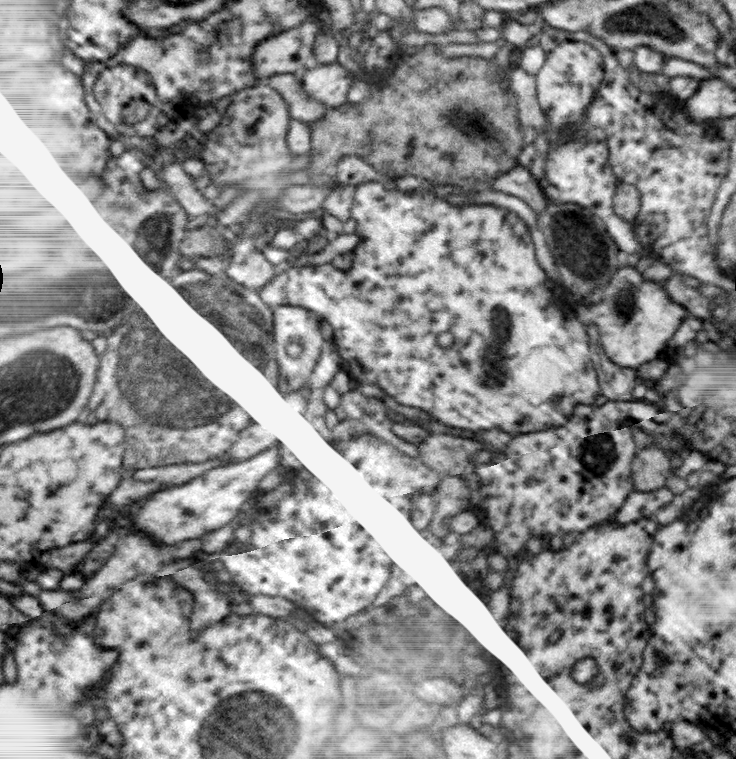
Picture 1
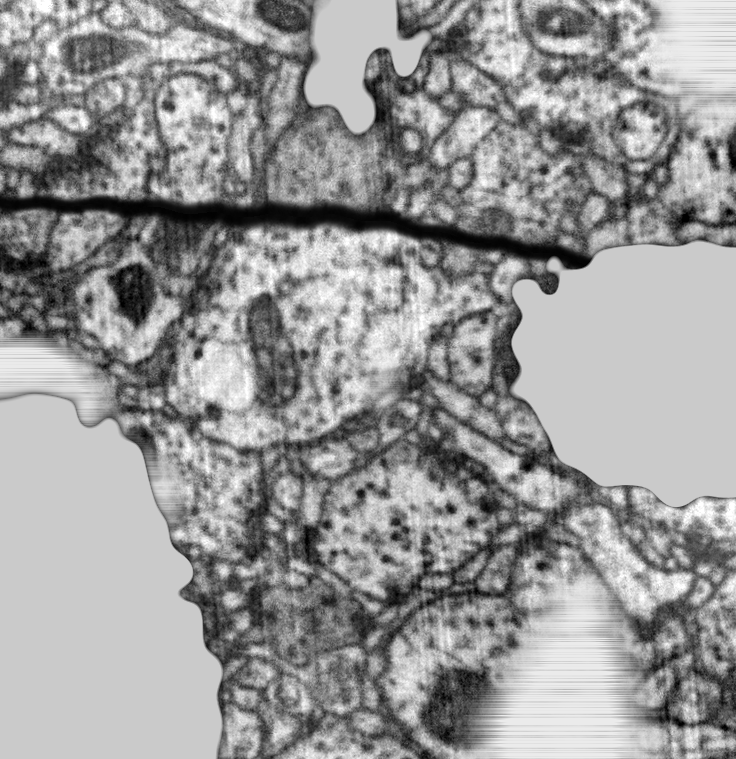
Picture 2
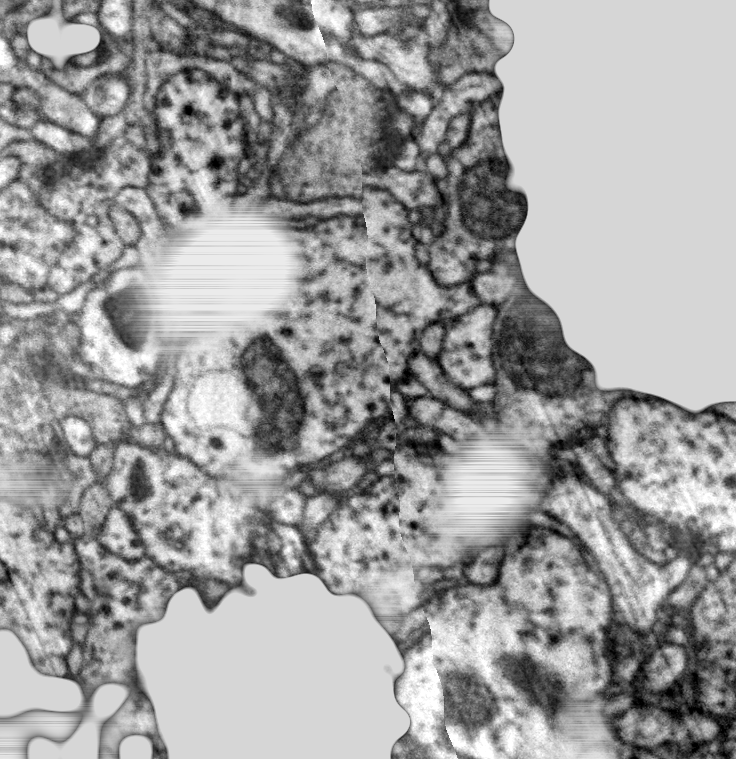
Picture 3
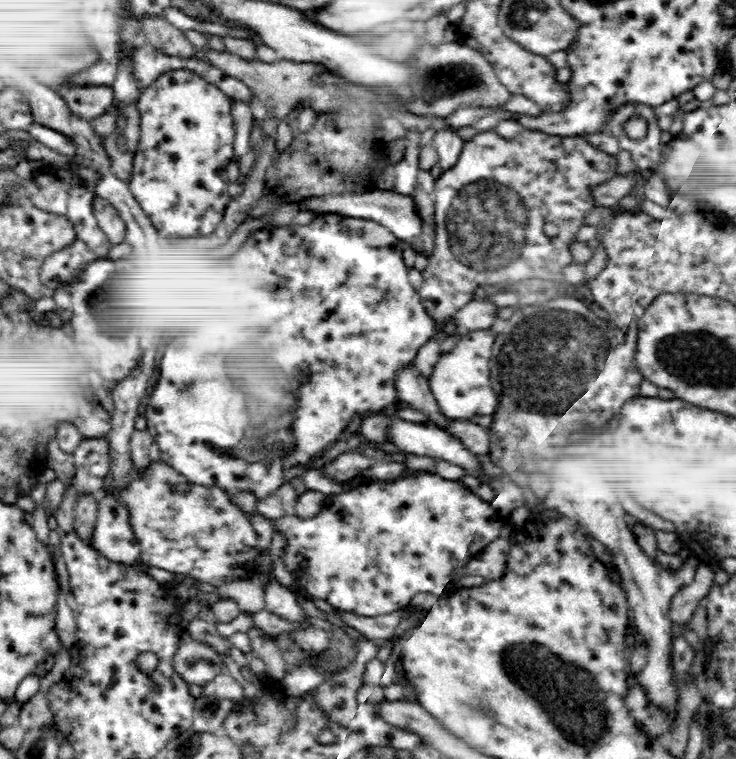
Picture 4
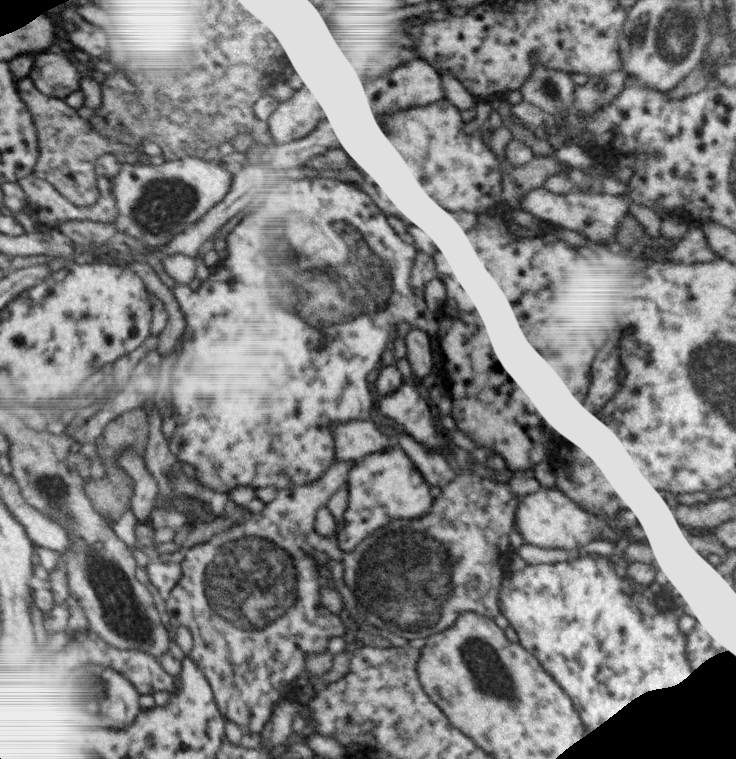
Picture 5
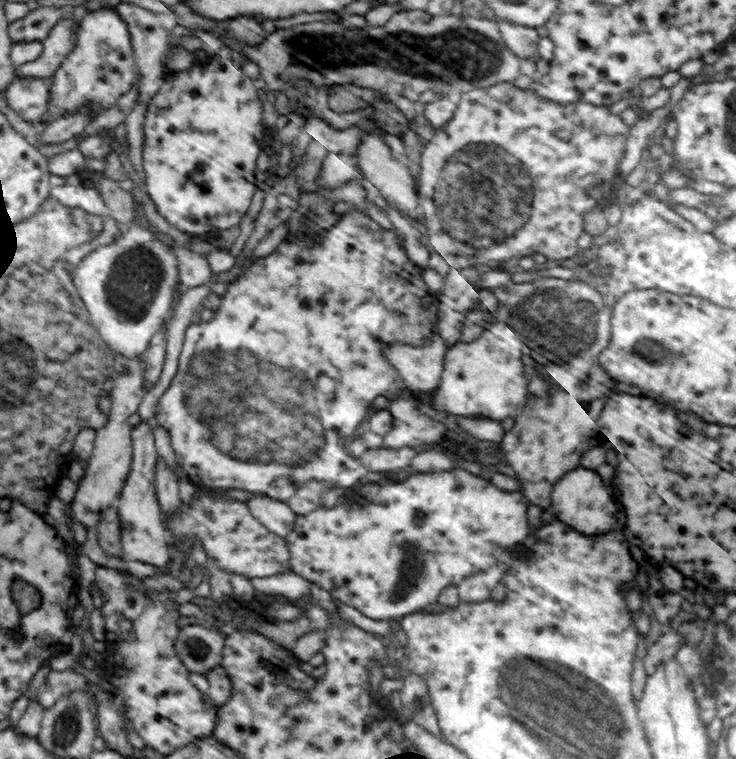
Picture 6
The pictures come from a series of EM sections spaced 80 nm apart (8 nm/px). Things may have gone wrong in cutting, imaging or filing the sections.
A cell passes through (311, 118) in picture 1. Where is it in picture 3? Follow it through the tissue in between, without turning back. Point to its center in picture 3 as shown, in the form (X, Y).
(474, 88)

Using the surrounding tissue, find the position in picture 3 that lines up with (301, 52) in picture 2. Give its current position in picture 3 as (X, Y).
(307, 48)

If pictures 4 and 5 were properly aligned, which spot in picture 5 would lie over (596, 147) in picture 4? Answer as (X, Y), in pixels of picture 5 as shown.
(233, 711)

